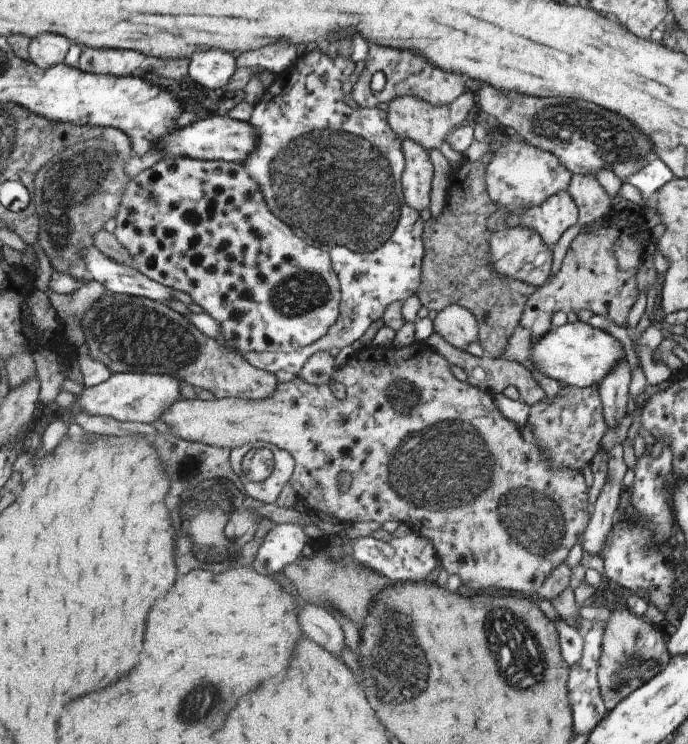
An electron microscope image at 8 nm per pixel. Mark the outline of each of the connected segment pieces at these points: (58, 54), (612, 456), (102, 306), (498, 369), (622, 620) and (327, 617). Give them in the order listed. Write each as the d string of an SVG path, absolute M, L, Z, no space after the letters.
M59 34L35 36L35 38L31 38L31 44L29 44L29 62L39 66L41 70L63 64L71 44L73 44L71 40L67 40L65 36L59 36Z
M615 444L609 452L607 452L607 478L605 484L595 500L593 506L593 514L587 522L585 528L585 536L583 536L583 552L585 556L599 556L605 538L609 534L609 530L613 528L613 514L617 510L617 502L623 494L623 486L621 486L621 478L623 474L627 474L627 466L623 464L623 448L619 444Z
M113 292L103 294L85 314L81 324L85 324L83 332L91 358L105 364L111 374L141 372L177 376L193 388L209 390L217 400L223 400L225 396L239 400L269 400L279 388L273 372L251 366L247 358L223 348L217 340L207 338L187 316L163 302Z
M439 332L431 334L427 344L433 350L437 350L437 354L441 354L445 360L449 360L453 366L463 368L469 380L475 380L479 390L485 390L491 394L503 394L503 390L509 386L517 386L521 390L521 380L529 378L527 366L521 366L505 358L501 360L493 360L491 356L477 358L443 340Z
M615 608L609 614L609 620L603 628L601 638L601 656L599 656L599 670L597 670L597 684L599 694L603 700L605 710L613 710L621 700L625 700L631 692L645 686L651 676L655 678L667 664L671 656L667 652L667 642L659 630L649 626L649 622L641 616L635 616L631 610Z
M305 600L301 604L301 628L305 630L305 636L323 644L331 654L343 656L343 648L347 646L347 636L341 628L341 622L329 608L309 604Z

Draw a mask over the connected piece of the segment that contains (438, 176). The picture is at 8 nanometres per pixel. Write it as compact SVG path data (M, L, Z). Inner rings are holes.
M431 150L429 158L433 162L433 172L435 172L435 178L433 178L433 184L431 184L429 212L431 212L431 218L439 218L443 214L445 204L447 204L445 198L447 198L447 188L449 188L451 166L449 166L449 162L443 158L443 154L439 150Z

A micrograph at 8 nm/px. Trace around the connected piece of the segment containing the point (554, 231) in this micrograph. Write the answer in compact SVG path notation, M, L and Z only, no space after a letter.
M557 192L537 208L529 208L525 214L519 214L517 224L539 234L545 248L553 248L559 236L577 220L577 208L569 192Z

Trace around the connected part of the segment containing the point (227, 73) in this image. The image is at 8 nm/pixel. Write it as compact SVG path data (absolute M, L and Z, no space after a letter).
M223 50L197 52L191 58L189 76L209 90L225 90L231 76L237 72L237 58Z

